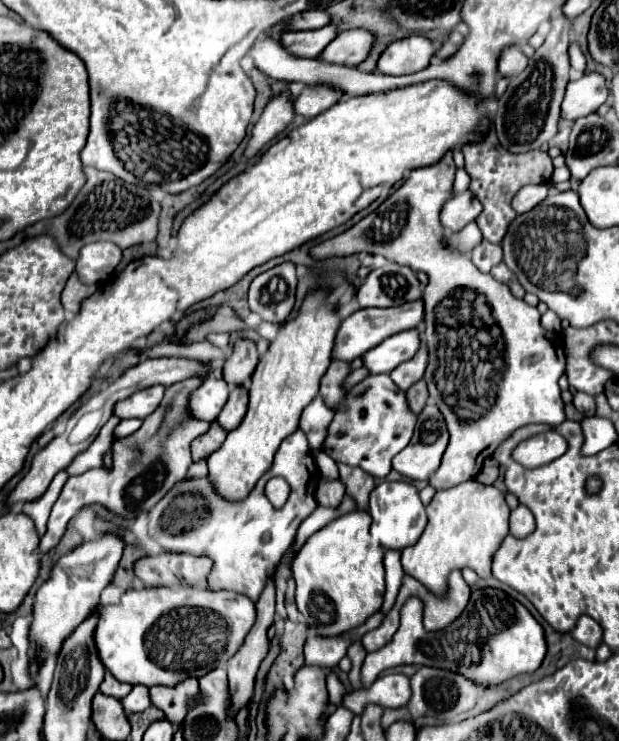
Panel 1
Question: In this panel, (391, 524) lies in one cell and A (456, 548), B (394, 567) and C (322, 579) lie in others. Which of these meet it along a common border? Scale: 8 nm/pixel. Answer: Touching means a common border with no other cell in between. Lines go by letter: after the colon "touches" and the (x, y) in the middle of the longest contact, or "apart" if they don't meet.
A: touches (423, 530)
B: touches (393, 549)
C: touches (369, 532)

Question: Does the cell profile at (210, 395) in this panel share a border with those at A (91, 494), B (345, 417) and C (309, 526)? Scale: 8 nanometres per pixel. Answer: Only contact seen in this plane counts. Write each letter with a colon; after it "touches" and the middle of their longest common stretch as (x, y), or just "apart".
A: touches (189, 410)
B: apart
C: apart

